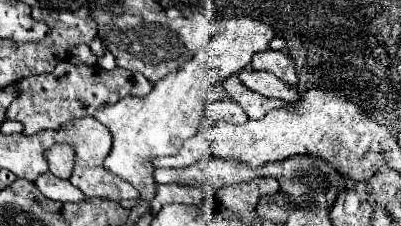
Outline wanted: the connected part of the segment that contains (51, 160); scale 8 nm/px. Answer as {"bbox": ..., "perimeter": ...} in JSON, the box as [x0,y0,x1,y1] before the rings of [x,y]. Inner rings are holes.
{"bbox":[46,145,74,179],"perimeter":[[[54,145],[50,147],[50,151],[46,151],[46,159],[48,159],[48,169],[50,173],[54,173],[60,179],[68,179],[72,175],[72,167],[74,167],[74,149],[70,145]]]}

